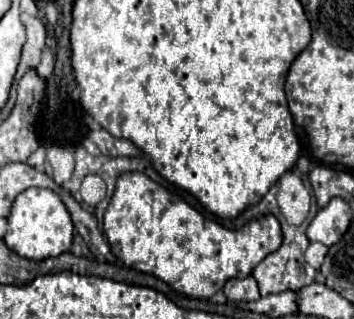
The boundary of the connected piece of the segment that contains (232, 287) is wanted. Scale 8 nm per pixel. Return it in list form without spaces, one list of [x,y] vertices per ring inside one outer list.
[[[252,275],[246,279],[230,279],[224,285],[224,295],[236,303],[250,303],[250,301],[256,301],[260,297],[258,283]]]

